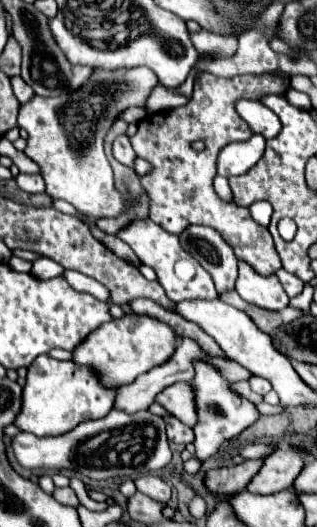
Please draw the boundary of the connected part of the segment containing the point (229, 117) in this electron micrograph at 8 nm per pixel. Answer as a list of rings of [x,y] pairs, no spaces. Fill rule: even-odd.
[[[201,72],[195,78],[195,90],[193,90],[193,98],[189,100],[189,104],[179,106],[179,108],[171,108],[165,112],[157,112],[157,114],[149,114],[139,122],[139,130],[137,134],[131,138],[133,150],[139,158],[147,160],[151,164],[151,172],[147,172],[145,176],[141,176],[141,184],[147,190],[149,198],[151,198],[151,208],[149,208],[149,218],[159,224],[163,230],[171,232],[171,234],[181,234],[185,226],[189,224],[207,224],[215,230],[221,232],[221,236],[235,248],[235,254],[239,260],[251,264],[251,268],[255,268],[255,272],[259,272],[261,276],[271,276],[281,268],[281,260],[279,254],[275,252],[275,244],[273,238],[269,234],[269,230],[261,224],[257,224],[247,208],[229,204],[225,200],[221,200],[213,188],[213,178],[215,178],[215,164],[217,164],[217,156],[219,152],[229,144],[229,142],[243,142],[249,140],[253,136],[251,128],[247,128],[247,124],[243,124],[243,118],[235,112],[235,100],[261,100],[265,94],[277,94],[283,96],[287,90],[287,82],[285,78],[277,76],[277,74],[263,74],[263,76],[235,76],[235,78],[217,78],[211,76],[209,72]],[[201,140],[205,144],[203,152],[193,150],[193,142]]]

